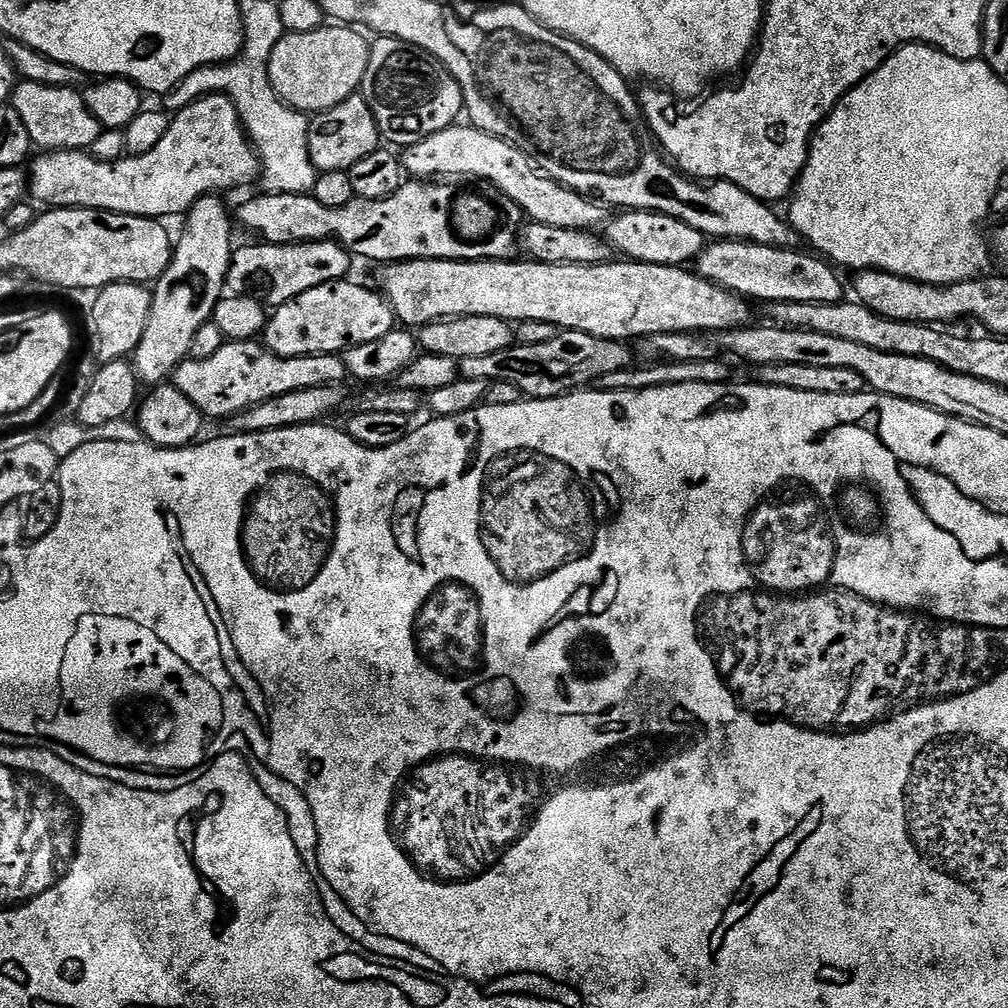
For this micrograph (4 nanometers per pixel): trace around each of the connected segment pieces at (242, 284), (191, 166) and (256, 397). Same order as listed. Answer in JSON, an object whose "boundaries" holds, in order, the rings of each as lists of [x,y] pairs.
{"boundaries":[[[[315,240],[305,244],[255,243],[233,251],[226,288],[238,296],[254,296],[261,304],[273,309],[298,299],[306,294],[306,290],[314,290],[314,286],[345,279],[354,263],[352,253],[337,240]]],[[[219,94],[201,96],[199,100],[188,104],[185,108],[175,113],[172,116],[172,125],[166,130],[166,138],[162,138],[162,142],[158,142],[158,146],[154,146],[154,150],[150,150],[146,154],[138,154],[137,156],[127,155],[123,160],[115,160],[113,164],[95,160],[87,151],[44,152],[40,154],[40,157],[38,156],[31,161],[31,164],[33,164],[32,172],[30,168],[30,192],[31,195],[36,195],[38,199],[45,200],[48,206],[52,208],[97,208],[103,212],[117,212],[118,214],[130,214],[131,216],[151,216],[153,218],[165,218],[164,216],[183,217],[188,209],[194,206],[194,202],[198,202],[198,198],[210,196],[213,193],[224,194],[227,188],[240,188],[243,184],[250,183],[252,179],[255,181],[261,169],[256,149],[253,148],[252,141],[248,139],[248,134],[244,131],[243,124],[240,123],[240,115],[236,113],[236,108],[231,100]]],[[[234,340],[231,342],[225,342],[224,345],[218,350],[218,354],[210,354],[210,358],[198,358],[193,360],[191,358],[182,361],[175,370],[172,371],[170,382],[178,390],[182,390],[182,394],[186,394],[186,398],[190,398],[190,402],[194,402],[194,406],[198,406],[200,413],[205,416],[209,421],[212,420],[224,420],[236,416],[239,412],[245,412],[248,408],[258,406],[262,402],[270,402],[270,398],[280,397],[282,394],[294,393],[300,389],[308,388],[320,388],[325,386],[336,386],[341,382],[340,379],[345,379],[346,373],[344,370],[343,359],[337,353],[328,353],[326,355],[314,355],[314,356],[280,356],[274,354],[269,348],[264,347],[263,343],[256,340]]]]}

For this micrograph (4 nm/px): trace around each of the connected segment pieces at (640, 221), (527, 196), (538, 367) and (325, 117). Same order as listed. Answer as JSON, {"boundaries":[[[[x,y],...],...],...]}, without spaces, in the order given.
{"boundaries":[[[[624,210],[616,217],[609,219],[606,224],[606,239],[617,253],[629,256],[629,261],[636,264],[657,264],[658,266],[670,266],[678,268],[688,266],[696,257],[704,251],[706,238],[694,226],[686,226],[673,216],[667,216],[661,212],[638,212]]],[[[453,126],[430,134],[430,138],[407,145],[402,152],[402,167],[409,177],[421,180],[473,176],[476,182],[489,180],[491,187],[510,198],[520,207],[529,221],[546,226],[562,226],[566,230],[596,230],[605,223],[603,203],[575,192],[545,176],[526,153],[496,136],[486,134],[481,128]]],[[[560,330],[550,342],[516,344],[498,354],[461,360],[458,372],[466,380],[510,382],[510,386],[518,386],[521,394],[533,400],[553,400],[555,396],[587,389],[606,374],[627,372],[634,364],[628,348],[627,343],[618,340],[597,338],[579,330]]],[[[363,94],[346,98],[325,112],[315,113],[308,126],[308,149],[317,173],[347,172],[354,162],[362,162],[366,154],[374,154],[381,144],[380,127]]]]}

